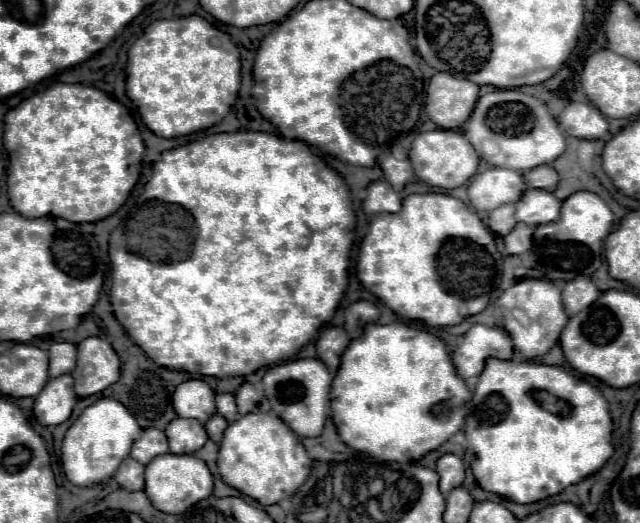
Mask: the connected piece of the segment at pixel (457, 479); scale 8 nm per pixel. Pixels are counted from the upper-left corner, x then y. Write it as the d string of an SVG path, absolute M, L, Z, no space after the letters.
M447 453L437 461L437 473L441 477L439 489L441 489L443 495L447 495L451 489L459 487L463 483L463 479L465 479L463 461L453 453Z

